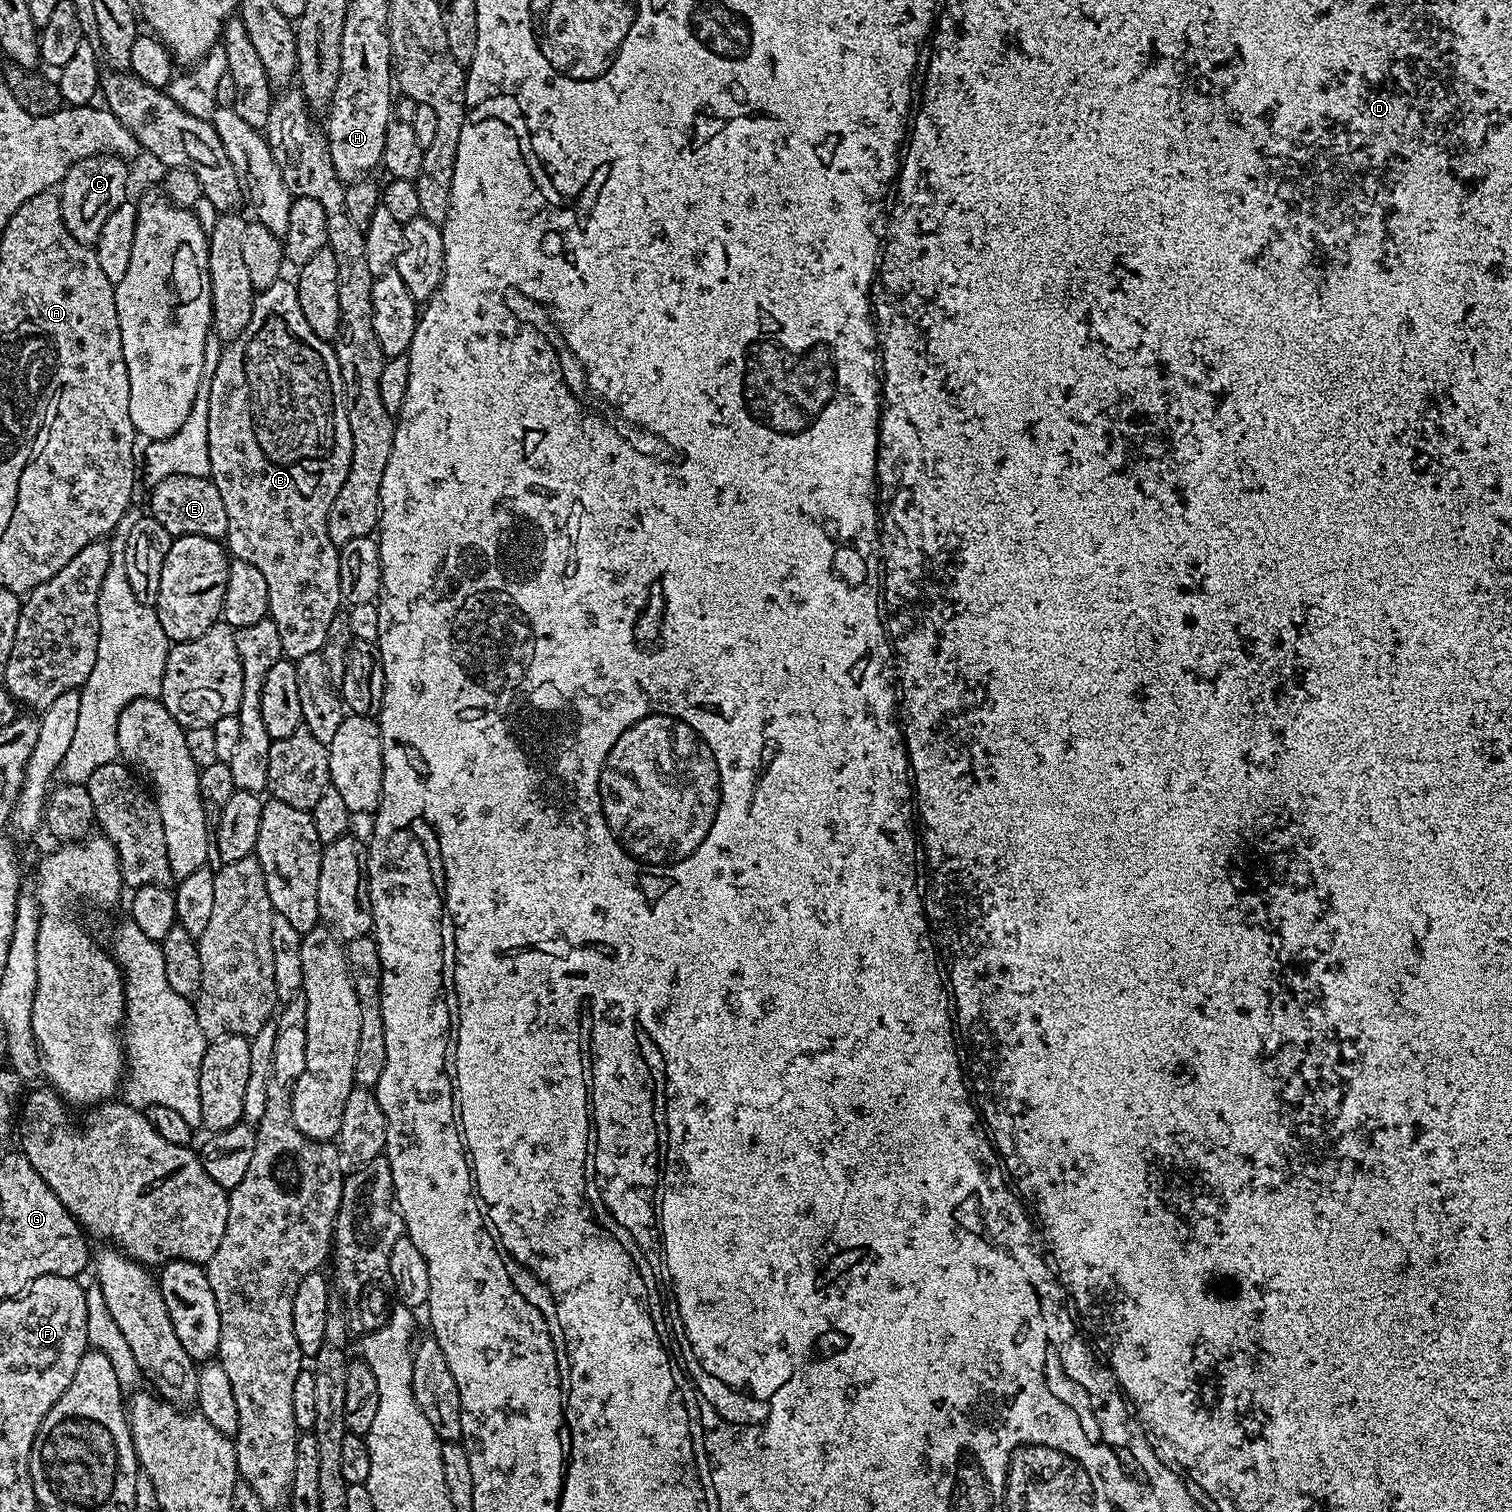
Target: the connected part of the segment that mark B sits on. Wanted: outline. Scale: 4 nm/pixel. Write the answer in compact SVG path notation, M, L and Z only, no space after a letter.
M281 278L270 286L259 289L256 301L250 314L250 322L246 322L246 330L237 340L231 341L228 348L220 356L216 364L216 373L211 373L208 389L210 390L210 406L208 407L208 433L210 434L210 477L214 486L218 486L218 494L222 494L222 506L226 506L228 519L228 535L226 548L235 559L250 562L266 578L266 587L270 590L270 606L268 615L278 626L278 638L282 638L282 650L287 659L295 662L306 654L321 651L326 642L326 630L330 630L330 622L341 611L340 595L340 549L333 544L328 533L328 515L330 506L334 506L334 498L338 498L338 490L342 490L342 482L346 482L346 474L350 470L352 457L352 439L350 438L350 422L346 414L346 402L342 390L342 374L338 370L338 358L335 347L329 341L318 338L302 315L302 306L298 306L298 290L291 279Z

